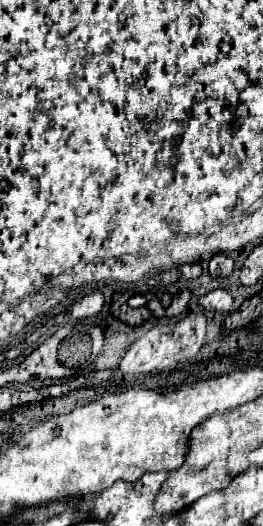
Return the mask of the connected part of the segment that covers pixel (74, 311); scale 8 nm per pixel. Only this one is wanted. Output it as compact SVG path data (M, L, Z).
M93 291L91 295L85 295L71 305L71 317L83 319L96 316L101 311L101 307L103 307L103 293Z

